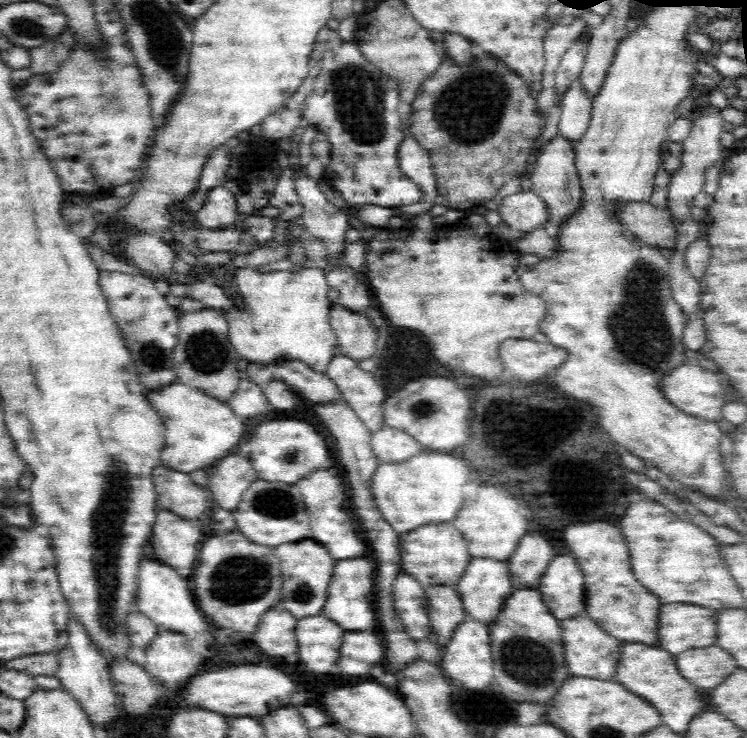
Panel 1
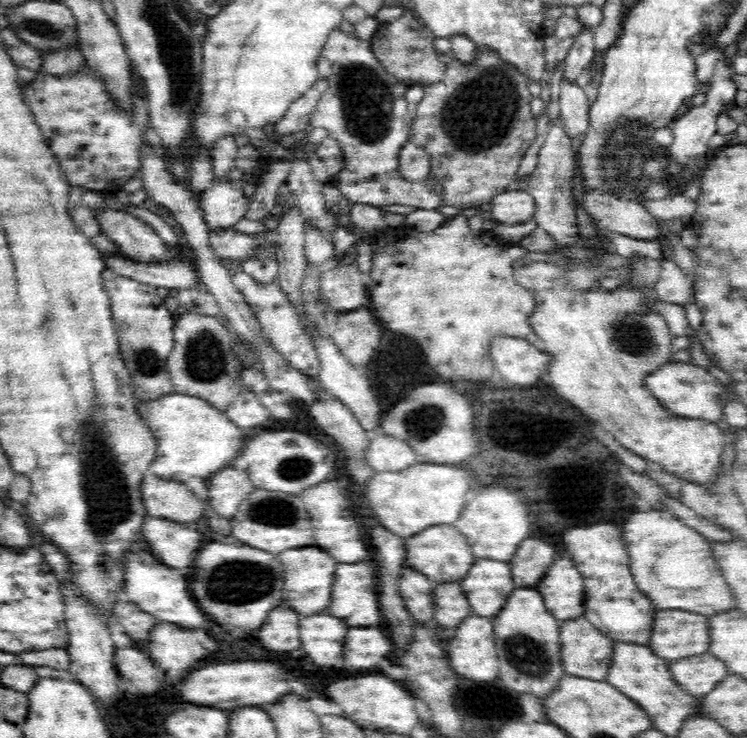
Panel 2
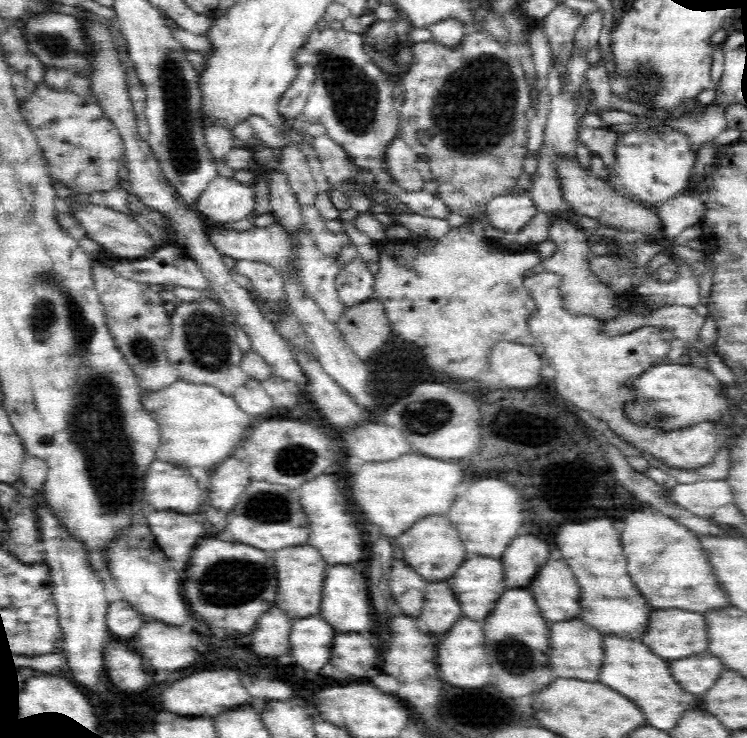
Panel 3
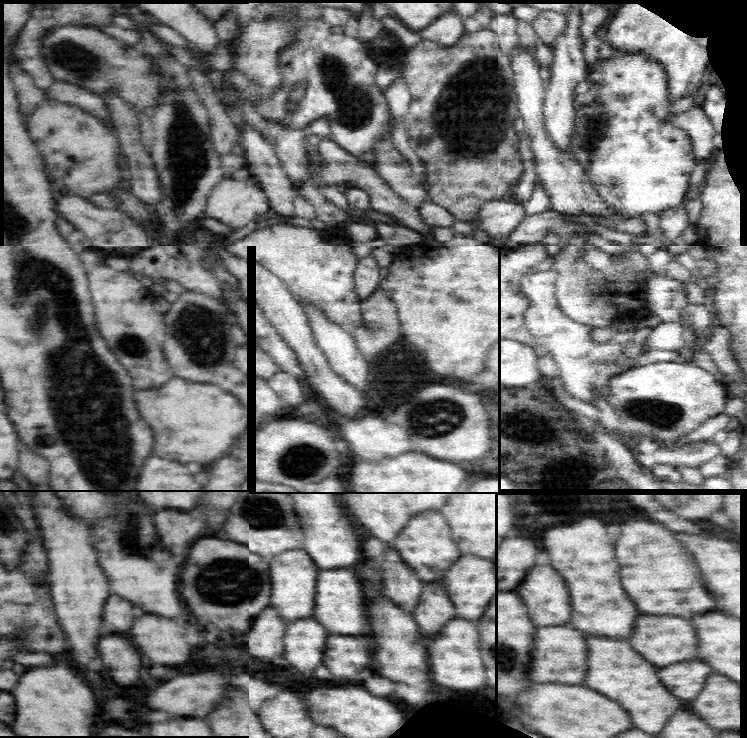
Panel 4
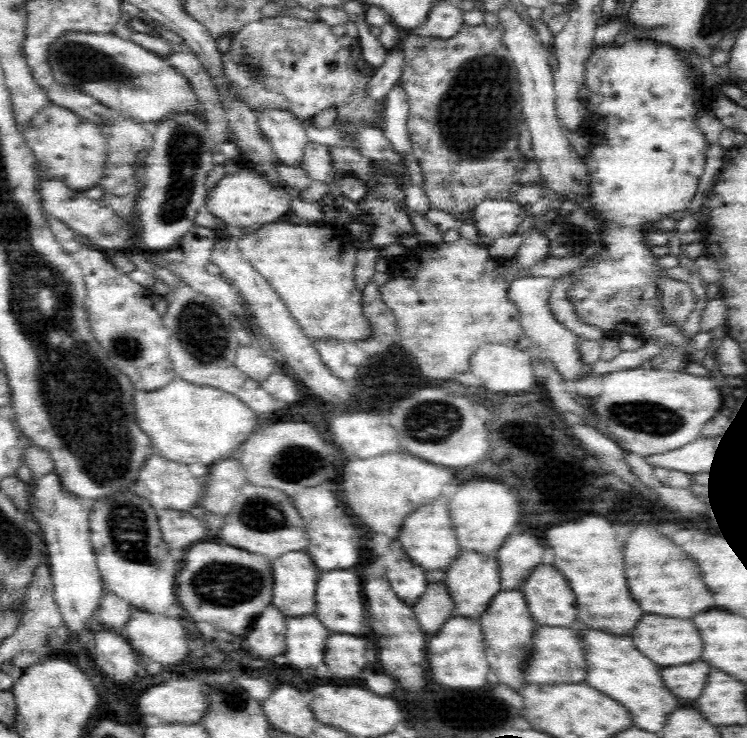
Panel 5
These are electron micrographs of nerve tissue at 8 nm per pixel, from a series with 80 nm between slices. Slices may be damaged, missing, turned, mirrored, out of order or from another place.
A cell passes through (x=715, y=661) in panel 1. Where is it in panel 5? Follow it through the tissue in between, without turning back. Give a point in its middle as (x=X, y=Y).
(x=688, y=680)

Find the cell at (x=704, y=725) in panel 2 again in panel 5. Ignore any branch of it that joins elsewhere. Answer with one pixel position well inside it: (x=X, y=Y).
(x=689, y=734)

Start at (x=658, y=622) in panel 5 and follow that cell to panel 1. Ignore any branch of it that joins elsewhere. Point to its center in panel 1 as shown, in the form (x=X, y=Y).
(x=682, y=627)

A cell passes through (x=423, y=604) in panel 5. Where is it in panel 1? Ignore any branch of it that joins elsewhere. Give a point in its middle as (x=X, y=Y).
(x=445, y=608)

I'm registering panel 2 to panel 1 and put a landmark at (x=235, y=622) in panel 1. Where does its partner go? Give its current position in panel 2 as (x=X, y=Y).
(x=240, y=619)

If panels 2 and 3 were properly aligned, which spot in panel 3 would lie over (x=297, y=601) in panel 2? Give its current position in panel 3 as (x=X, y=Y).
(x=291, y=603)

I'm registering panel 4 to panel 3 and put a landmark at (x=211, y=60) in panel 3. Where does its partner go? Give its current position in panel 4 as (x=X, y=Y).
(x=214, y=64)

